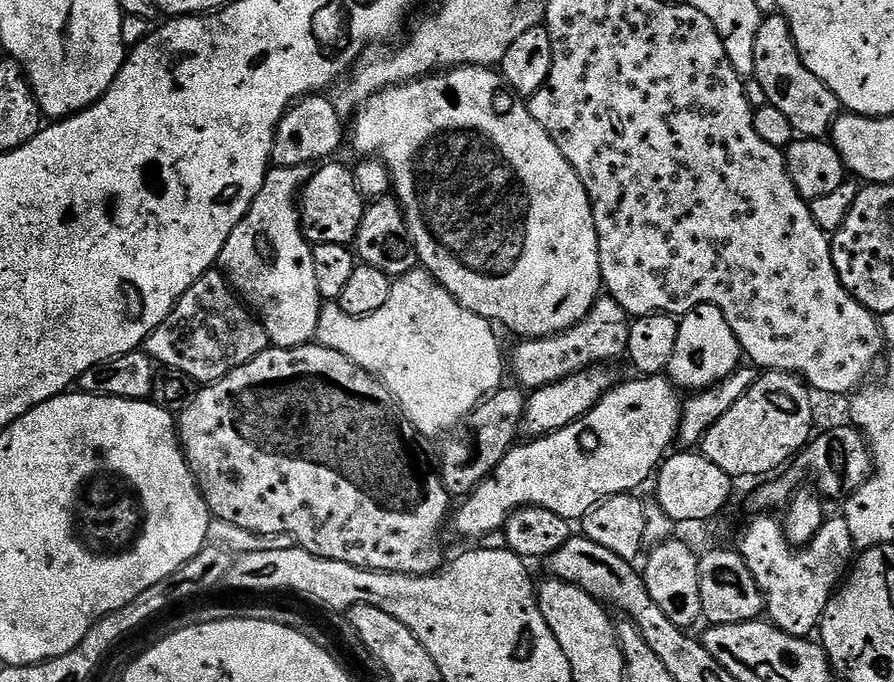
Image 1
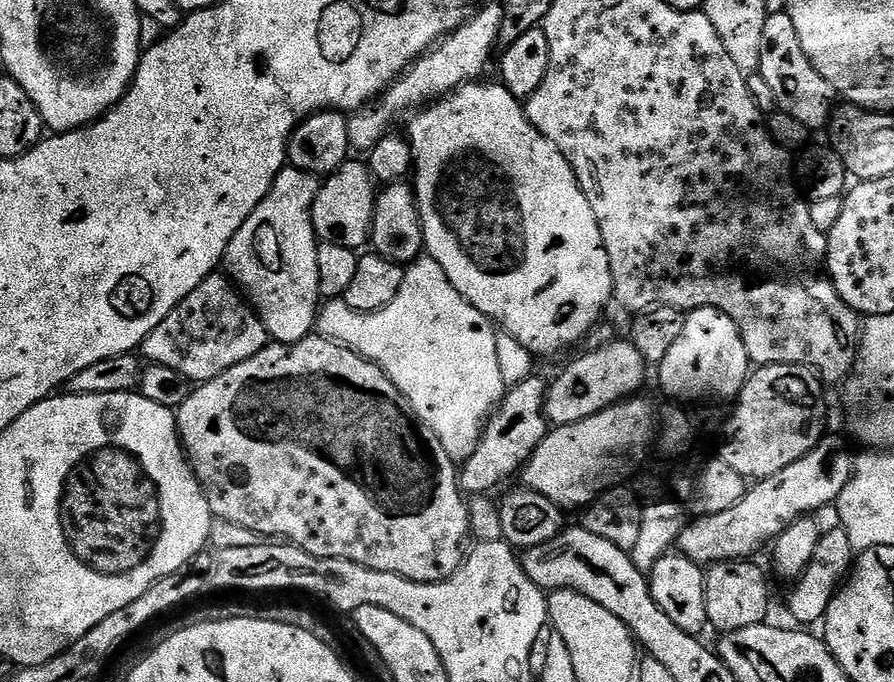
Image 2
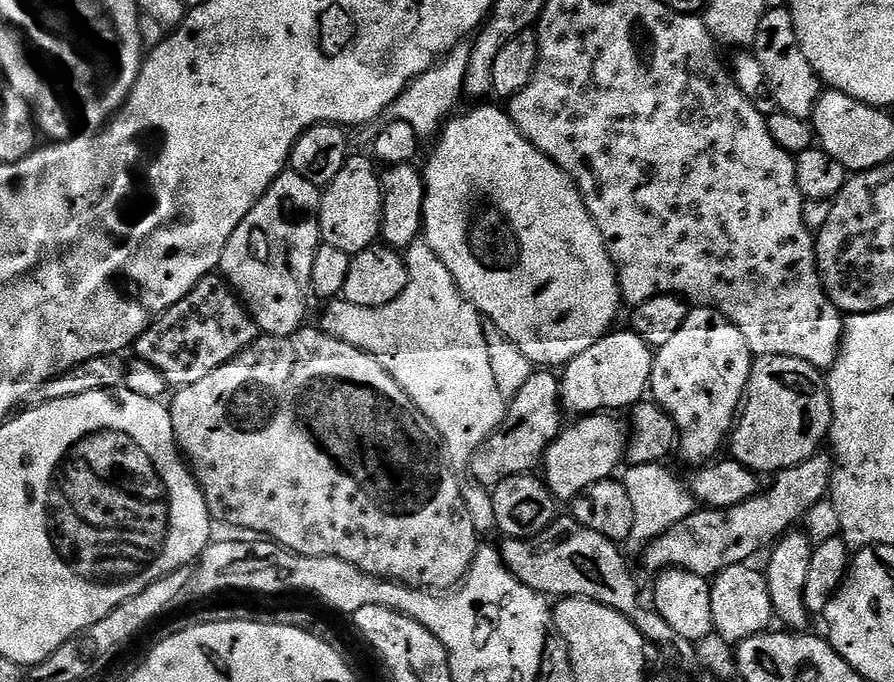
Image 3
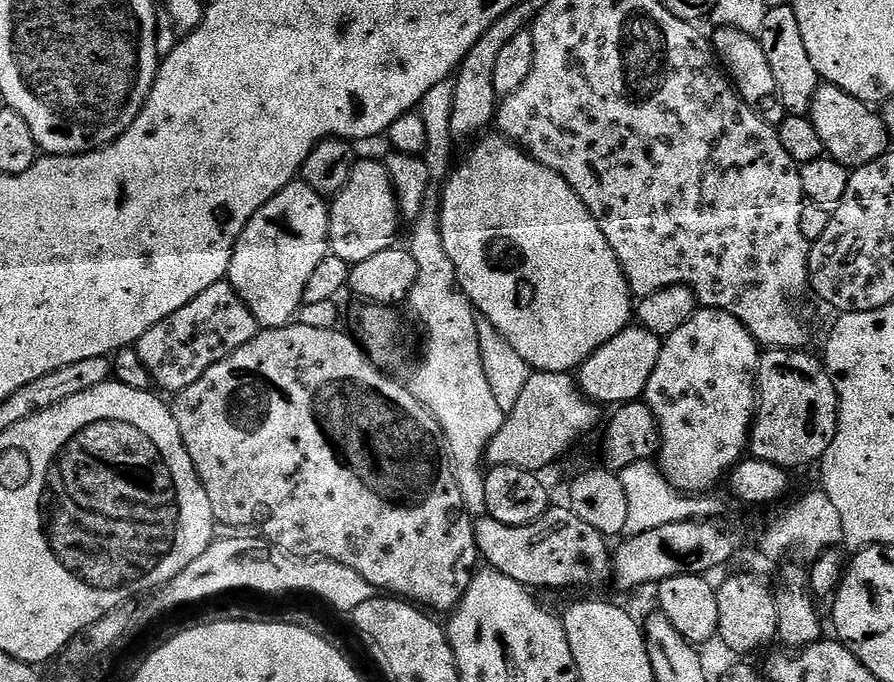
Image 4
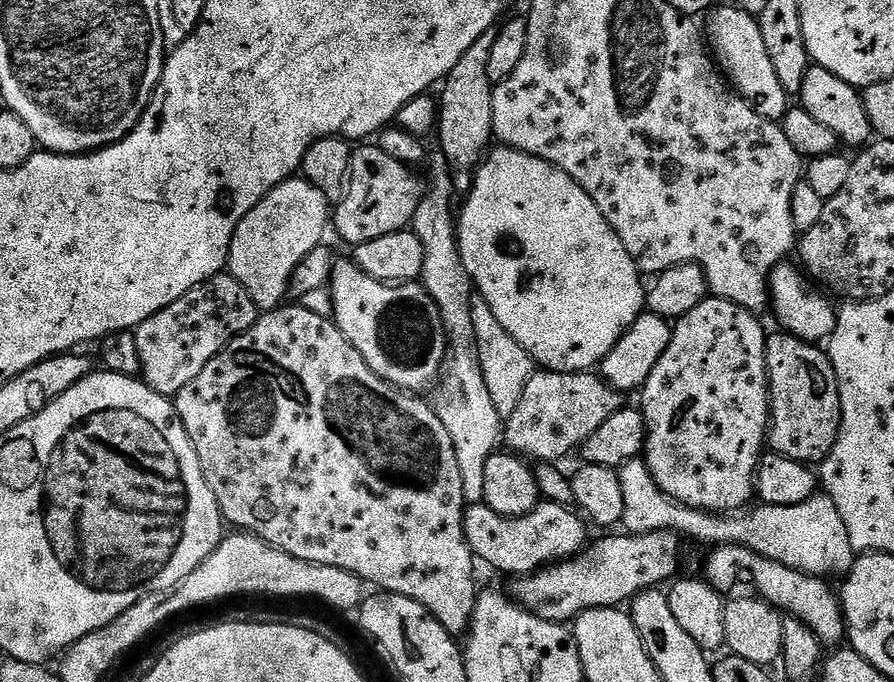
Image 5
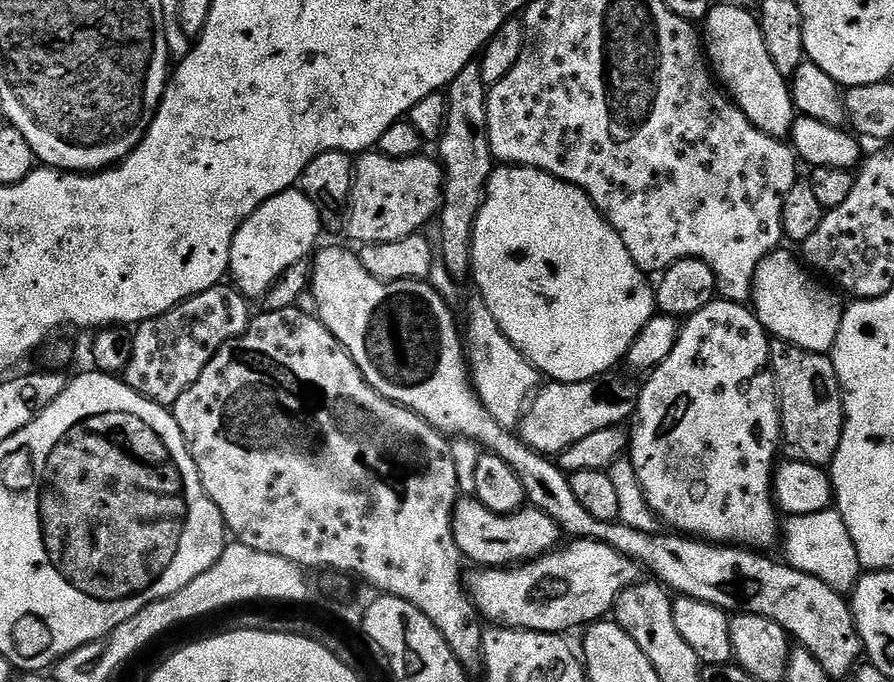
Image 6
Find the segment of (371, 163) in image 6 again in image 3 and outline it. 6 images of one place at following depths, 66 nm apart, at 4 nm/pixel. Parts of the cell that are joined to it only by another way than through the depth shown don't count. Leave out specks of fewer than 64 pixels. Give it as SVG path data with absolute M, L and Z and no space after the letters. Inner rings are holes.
M349 155L338 178L334 178L334 182L330 182L323 189L320 198L321 241L335 246L336 249L342 250L351 257L373 247L380 240L380 227L384 221L381 173L377 165L371 159L369 160L364 156Z

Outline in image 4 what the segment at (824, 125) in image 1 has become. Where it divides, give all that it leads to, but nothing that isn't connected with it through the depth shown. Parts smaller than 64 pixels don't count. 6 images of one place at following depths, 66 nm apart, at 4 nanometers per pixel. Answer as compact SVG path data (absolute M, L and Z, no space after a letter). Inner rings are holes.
M773 3L769 7L758 39L762 54L766 54L766 62L770 62L776 94L785 113L790 116L808 116L812 111L812 99L822 81L814 70L814 62L810 62L810 54L806 54L806 46L802 43L802 30L798 30L798 14L794 14L791 3Z

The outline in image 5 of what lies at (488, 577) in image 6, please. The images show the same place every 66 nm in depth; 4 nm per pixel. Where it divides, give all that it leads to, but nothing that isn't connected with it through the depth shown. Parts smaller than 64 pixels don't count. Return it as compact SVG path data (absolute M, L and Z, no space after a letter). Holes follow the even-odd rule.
M658 530L641 536L635 534L612 535L616 534L605 535L608 537L598 541L597 544L589 543L579 556L574 556L570 560L561 560L559 564L549 564L548 567L532 573L531 576L519 577L513 583L516 585L512 588L513 593L511 592L515 603L543 620L572 622L586 610L620 608L627 605L638 593L646 591L647 588L663 585L663 580L671 581L677 575L675 572L680 568L680 542L682 542L677 533Z

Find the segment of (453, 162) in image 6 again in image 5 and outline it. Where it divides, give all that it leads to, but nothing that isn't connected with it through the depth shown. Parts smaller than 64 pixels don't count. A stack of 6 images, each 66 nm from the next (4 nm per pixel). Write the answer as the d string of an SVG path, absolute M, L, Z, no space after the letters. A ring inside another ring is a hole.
M494 35L483 36L466 52L447 80L443 81L438 95L438 150L446 158L453 173L475 173L484 163L486 153L493 143L494 85L490 82L490 46L494 46Z

